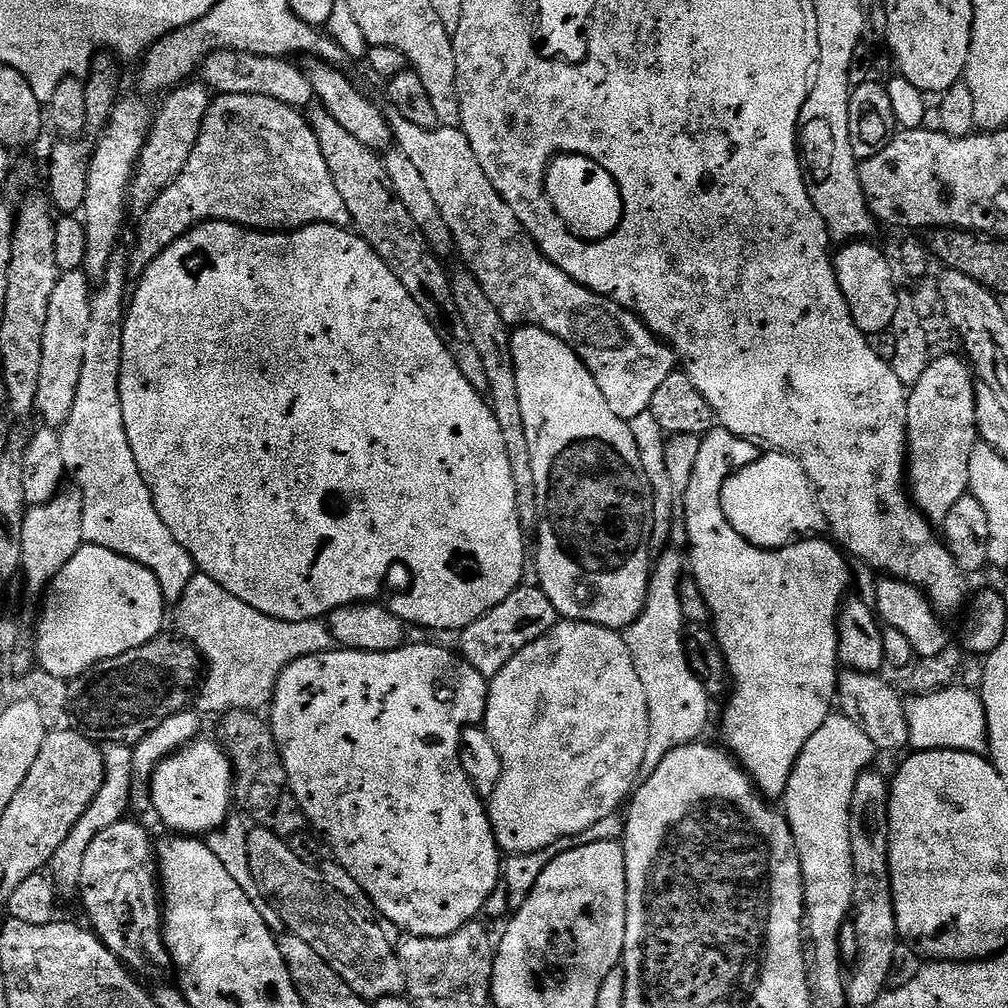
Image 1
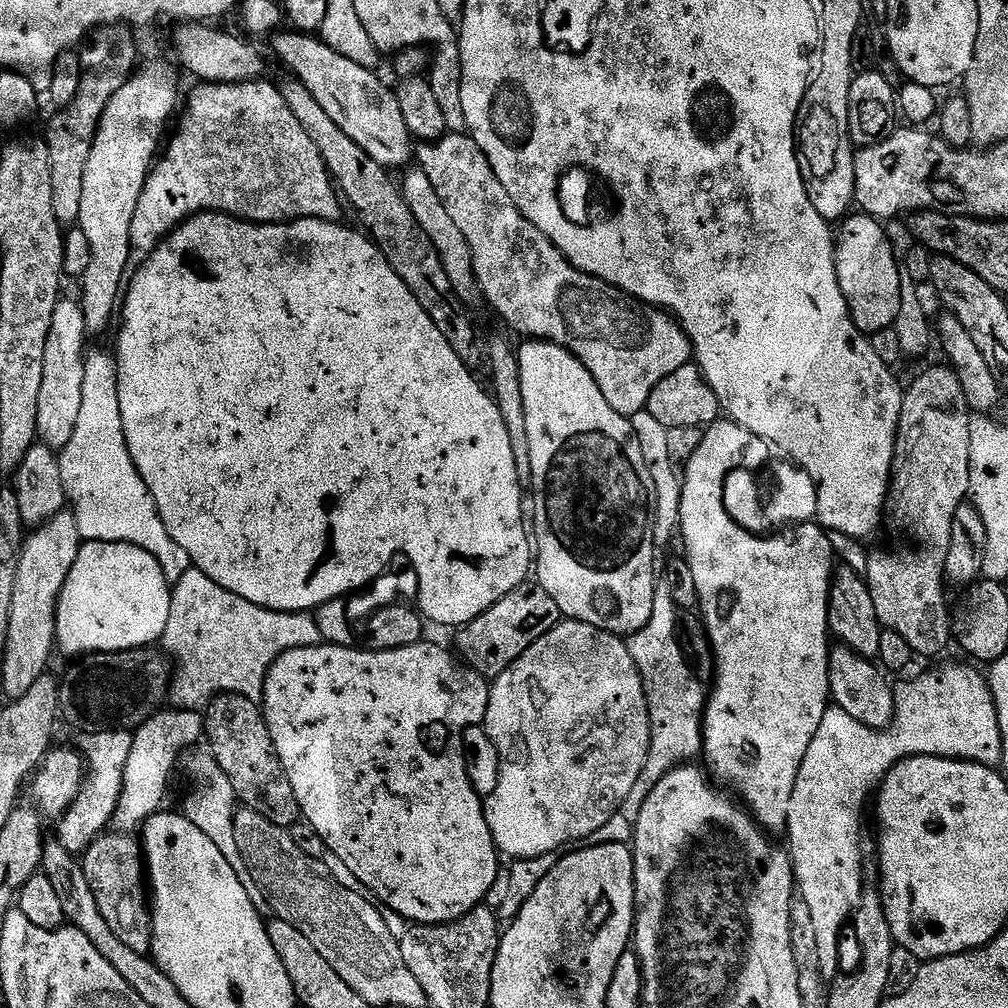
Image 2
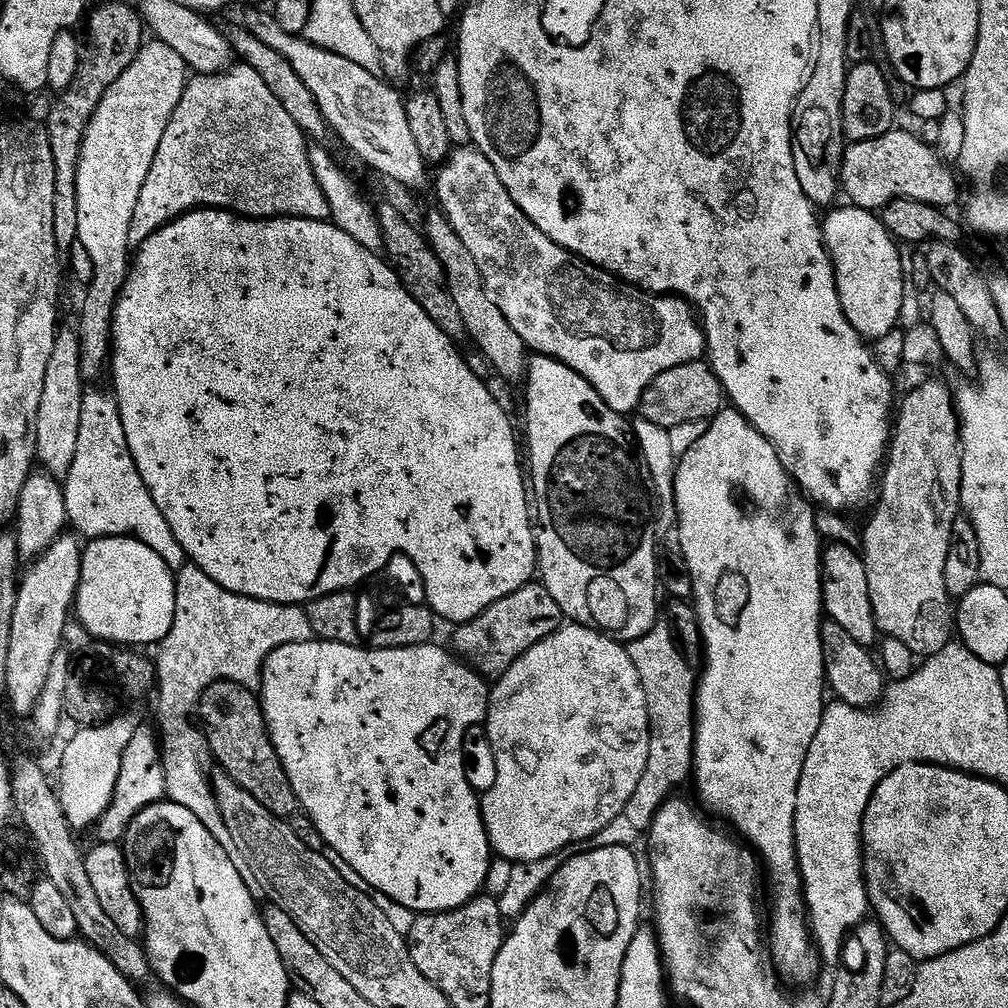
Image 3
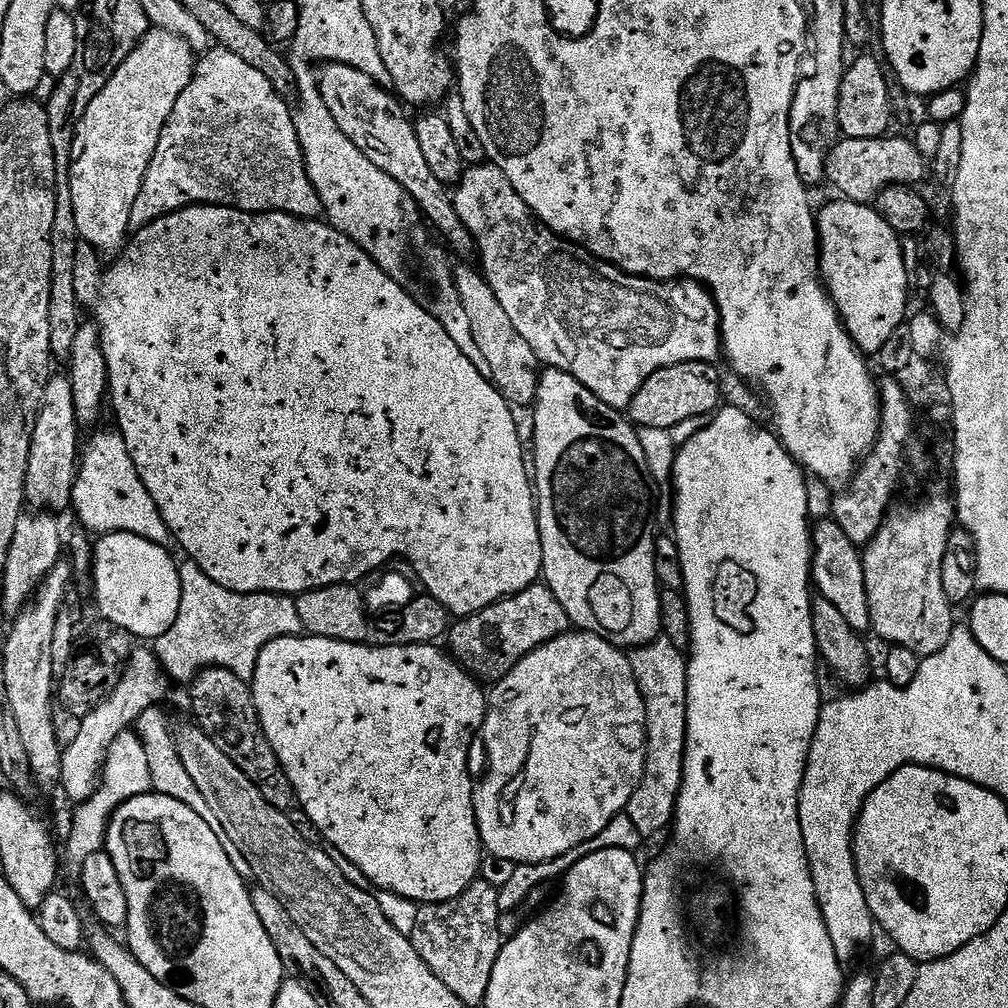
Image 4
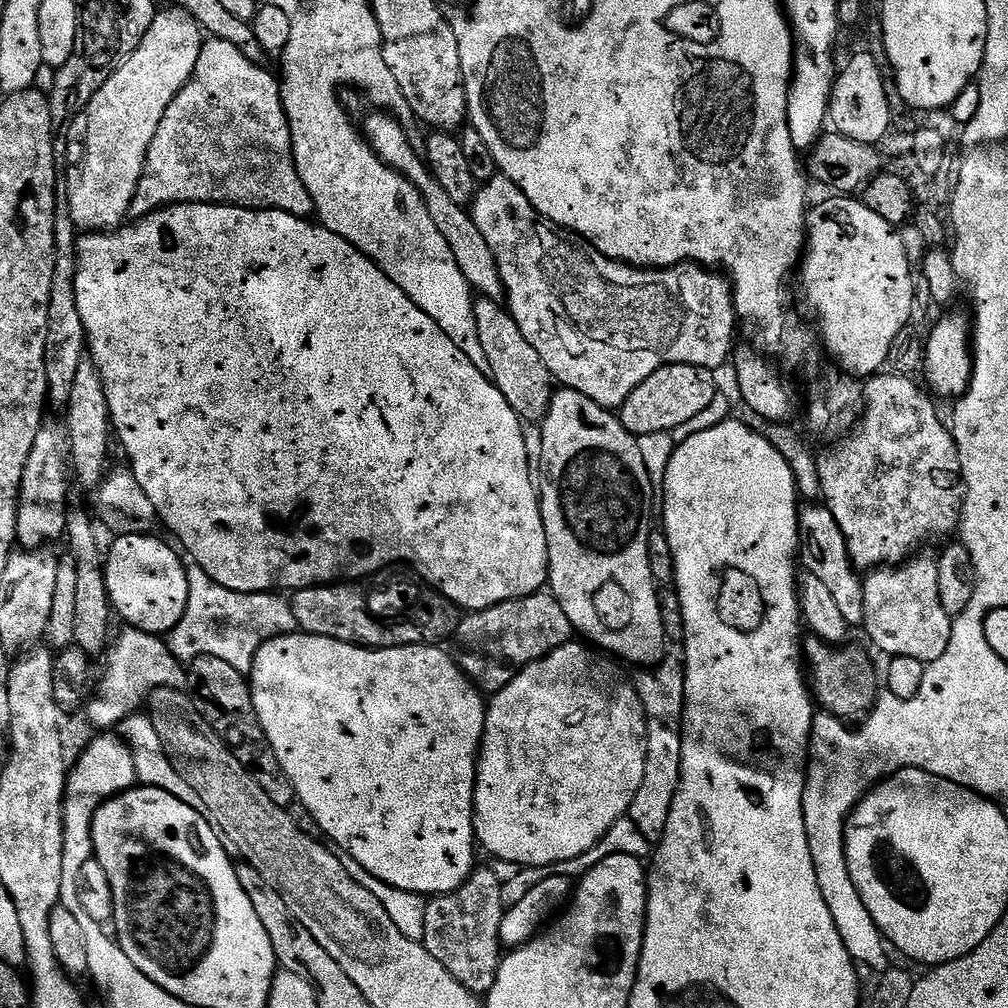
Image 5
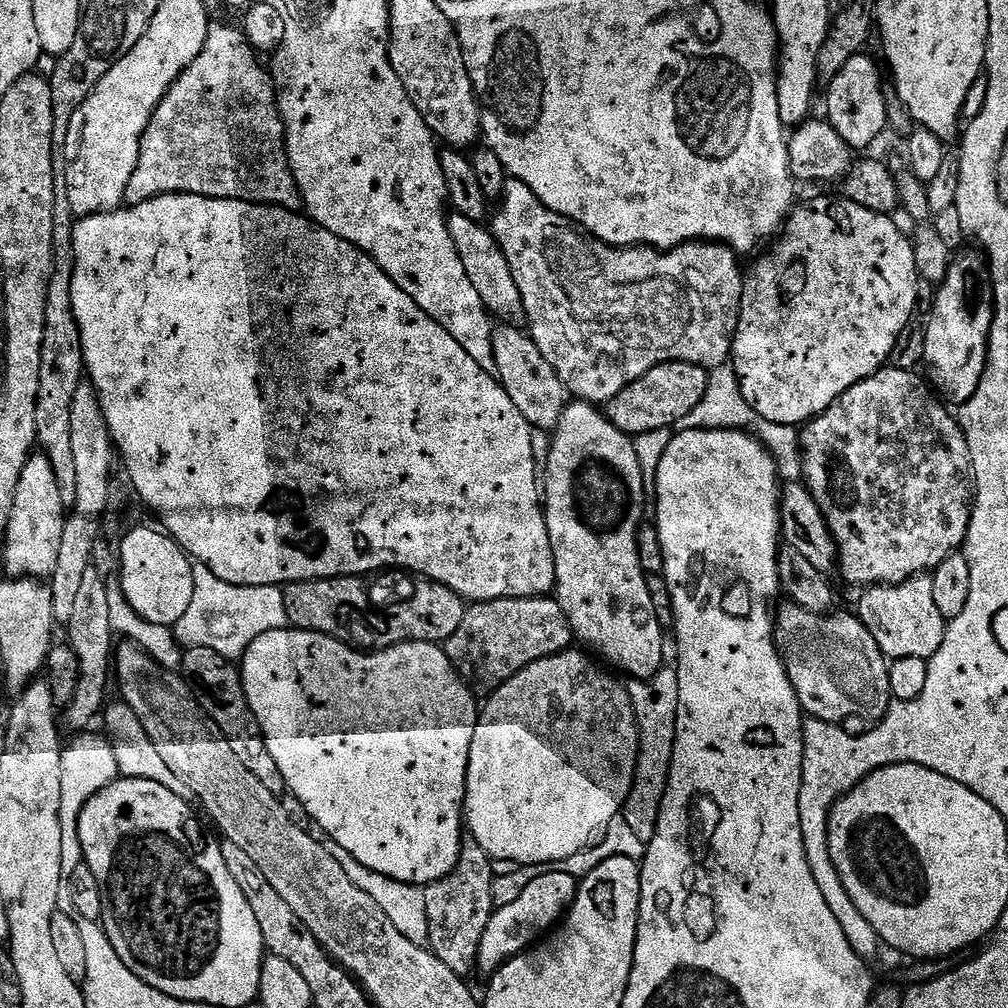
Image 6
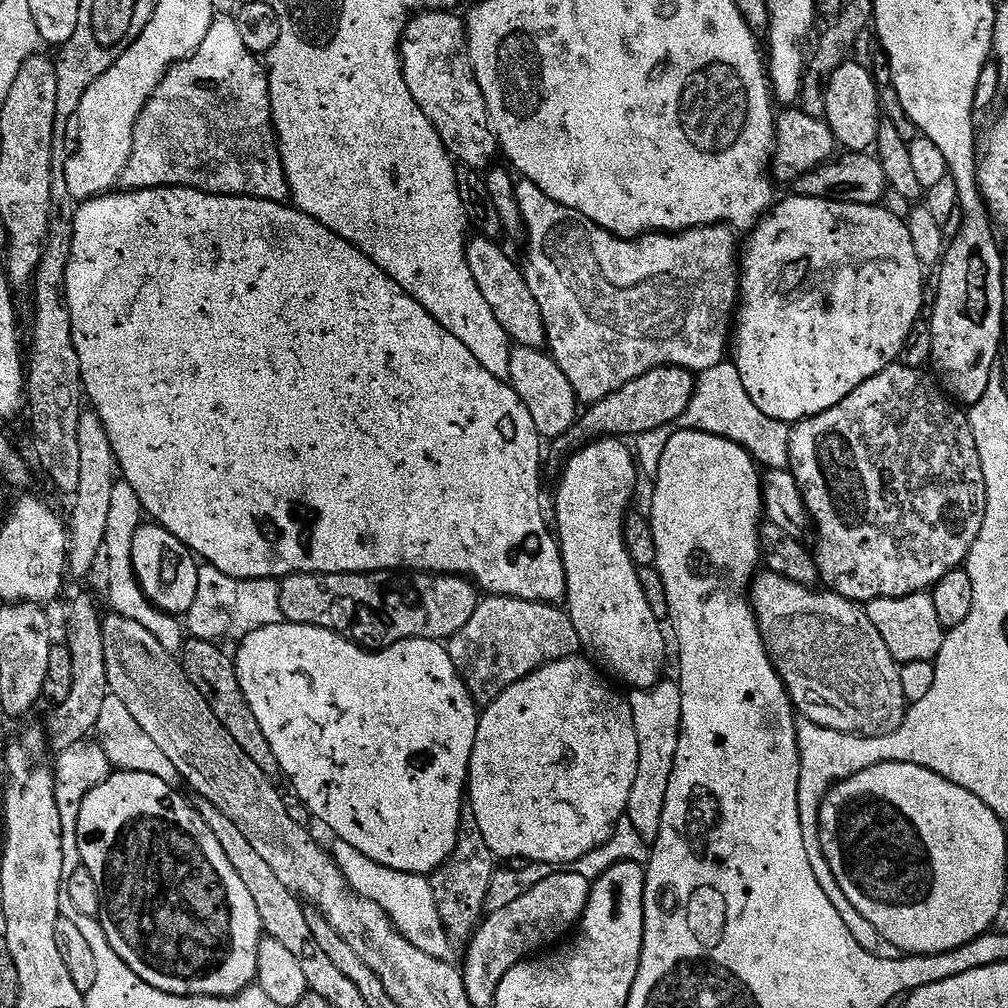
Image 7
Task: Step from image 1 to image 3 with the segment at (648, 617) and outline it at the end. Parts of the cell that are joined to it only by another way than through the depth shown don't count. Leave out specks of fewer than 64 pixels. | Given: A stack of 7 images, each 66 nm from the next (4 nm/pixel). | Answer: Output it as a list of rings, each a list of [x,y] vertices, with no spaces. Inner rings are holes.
[[[658,622],[642,638],[627,645],[630,658],[642,678],[642,690],[646,690],[646,706],[650,718],[650,758],[646,758],[646,774],[638,782],[638,790],[624,808],[624,816],[641,832],[652,827],[658,810],[673,795],[675,788],[689,783],[693,775],[692,759],[696,745],[696,689],[697,673],[686,666],[686,658],[676,645],[676,639],[667,623]]]

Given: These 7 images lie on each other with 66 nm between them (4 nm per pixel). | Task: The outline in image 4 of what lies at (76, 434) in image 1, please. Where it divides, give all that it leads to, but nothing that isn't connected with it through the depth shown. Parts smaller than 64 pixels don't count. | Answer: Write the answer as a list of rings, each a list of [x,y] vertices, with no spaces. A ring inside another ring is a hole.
[[[111,431],[96,432],[89,440],[87,437],[86,447],[78,460],[71,511],[76,511],[77,518],[85,524],[81,525],[89,533],[125,532],[138,534],[138,538],[146,538],[155,544],[171,545],[172,532],[166,526],[166,522],[162,522],[162,514],[158,506],[154,506],[154,498],[150,498],[150,490],[146,490],[134,466],[134,458],[130,458],[126,450],[123,436],[119,431]]]

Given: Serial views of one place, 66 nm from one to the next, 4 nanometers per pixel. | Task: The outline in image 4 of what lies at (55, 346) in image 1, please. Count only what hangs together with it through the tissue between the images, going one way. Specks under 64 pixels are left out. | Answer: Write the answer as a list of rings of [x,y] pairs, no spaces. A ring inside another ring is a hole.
[[[56,374],[48,381],[46,394],[42,398],[42,406],[38,414],[38,422],[34,426],[34,442],[30,442],[30,462],[26,466],[25,501],[33,509],[47,510],[52,514],[60,514],[63,508],[67,509],[72,502],[72,491],[78,471],[78,457],[82,452],[82,425],[76,418],[74,410],[74,390],[70,390],[67,375]]]

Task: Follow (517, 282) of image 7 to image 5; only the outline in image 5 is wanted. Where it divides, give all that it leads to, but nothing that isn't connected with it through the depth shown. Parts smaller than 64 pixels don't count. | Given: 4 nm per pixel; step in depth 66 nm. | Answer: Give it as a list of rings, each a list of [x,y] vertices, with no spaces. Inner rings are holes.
[[[374,110],[370,114],[364,124],[362,123],[362,132],[375,155],[384,164],[390,165],[406,177],[422,194],[434,226],[441,231],[443,238],[451,246],[455,261],[458,262],[459,269],[473,291],[485,299],[501,301],[505,297],[504,284],[501,282],[501,275],[498,274],[494,254],[491,253],[490,246],[487,245],[486,238],[482,237],[477,224],[473,222],[471,213],[463,205],[452,201],[450,194],[439,185],[421,153],[417,153],[412,146],[401,121],[382,110]]]

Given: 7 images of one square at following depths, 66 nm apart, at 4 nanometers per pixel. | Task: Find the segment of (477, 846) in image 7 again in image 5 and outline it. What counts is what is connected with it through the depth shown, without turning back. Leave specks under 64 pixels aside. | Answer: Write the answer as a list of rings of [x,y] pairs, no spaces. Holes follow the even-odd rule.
[[[480,866],[468,875],[468,880],[461,888],[448,892],[444,896],[433,896],[424,905],[424,938],[423,946],[438,958],[438,962],[462,984],[466,990],[477,994],[486,994],[494,986],[494,978],[500,969],[502,945],[500,927],[506,911],[502,902],[504,885],[494,878],[491,867]]]

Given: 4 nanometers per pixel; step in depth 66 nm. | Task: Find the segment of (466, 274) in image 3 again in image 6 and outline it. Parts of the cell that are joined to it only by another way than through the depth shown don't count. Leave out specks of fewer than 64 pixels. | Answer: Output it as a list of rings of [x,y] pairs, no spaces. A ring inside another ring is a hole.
[[[506,323],[493,327],[492,345],[496,362],[494,375],[506,390],[506,394],[510,394],[510,402],[514,402],[518,410],[522,410],[522,418],[526,418],[526,422],[533,429],[555,429],[560,415],[570,403],[570,393],[562,378],[558,378],[554,366],[550,366],[550,362],[542,358],[542,350],[534,346],[532,337],[523,327]]]

